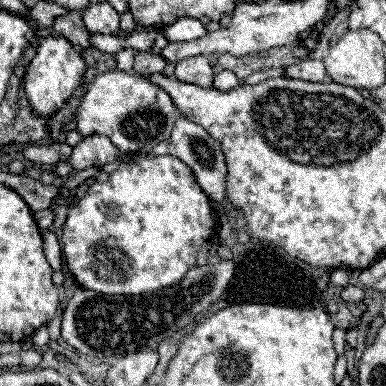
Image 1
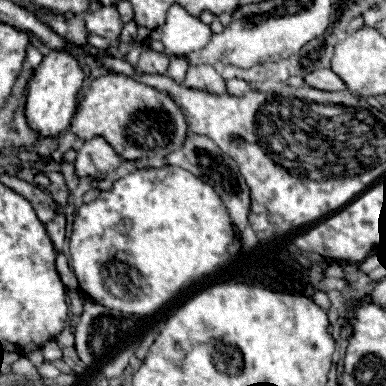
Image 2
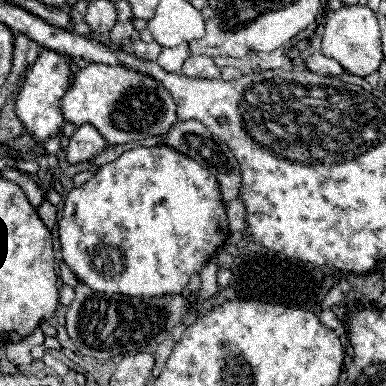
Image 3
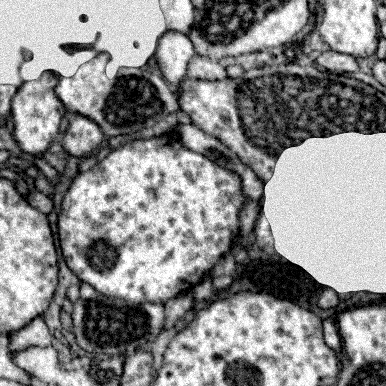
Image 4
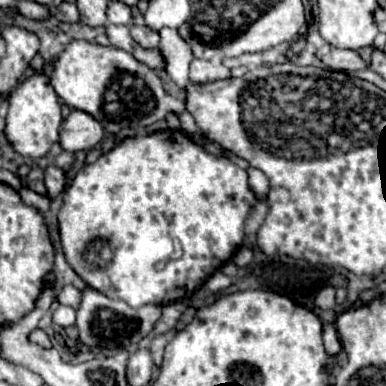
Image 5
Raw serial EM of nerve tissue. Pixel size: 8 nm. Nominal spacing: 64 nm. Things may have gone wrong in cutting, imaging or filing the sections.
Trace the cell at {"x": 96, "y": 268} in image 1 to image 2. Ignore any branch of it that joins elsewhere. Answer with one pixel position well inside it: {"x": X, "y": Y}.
{"x": 152, "y": 246}

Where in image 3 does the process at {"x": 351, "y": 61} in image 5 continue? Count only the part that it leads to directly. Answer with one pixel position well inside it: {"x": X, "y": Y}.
{"x": 317, "y": 64}

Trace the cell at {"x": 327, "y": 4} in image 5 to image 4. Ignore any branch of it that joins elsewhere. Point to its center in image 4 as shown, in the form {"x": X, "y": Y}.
{"x": 350, "y": 26}

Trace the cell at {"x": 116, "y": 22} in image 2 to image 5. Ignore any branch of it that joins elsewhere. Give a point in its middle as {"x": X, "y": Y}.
{"x": 93, "y": 4}

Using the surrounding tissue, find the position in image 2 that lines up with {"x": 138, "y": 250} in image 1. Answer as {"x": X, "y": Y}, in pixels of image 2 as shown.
{"x": 151, "y": 268}

